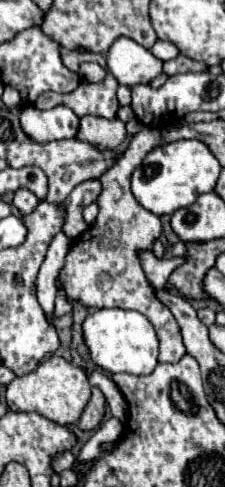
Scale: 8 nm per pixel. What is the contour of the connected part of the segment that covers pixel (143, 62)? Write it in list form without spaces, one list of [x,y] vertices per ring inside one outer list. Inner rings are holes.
[[[126,36],[116,38],[106,52],[106,70],[124,86],[150,84],[160,68],[162,60]]]

